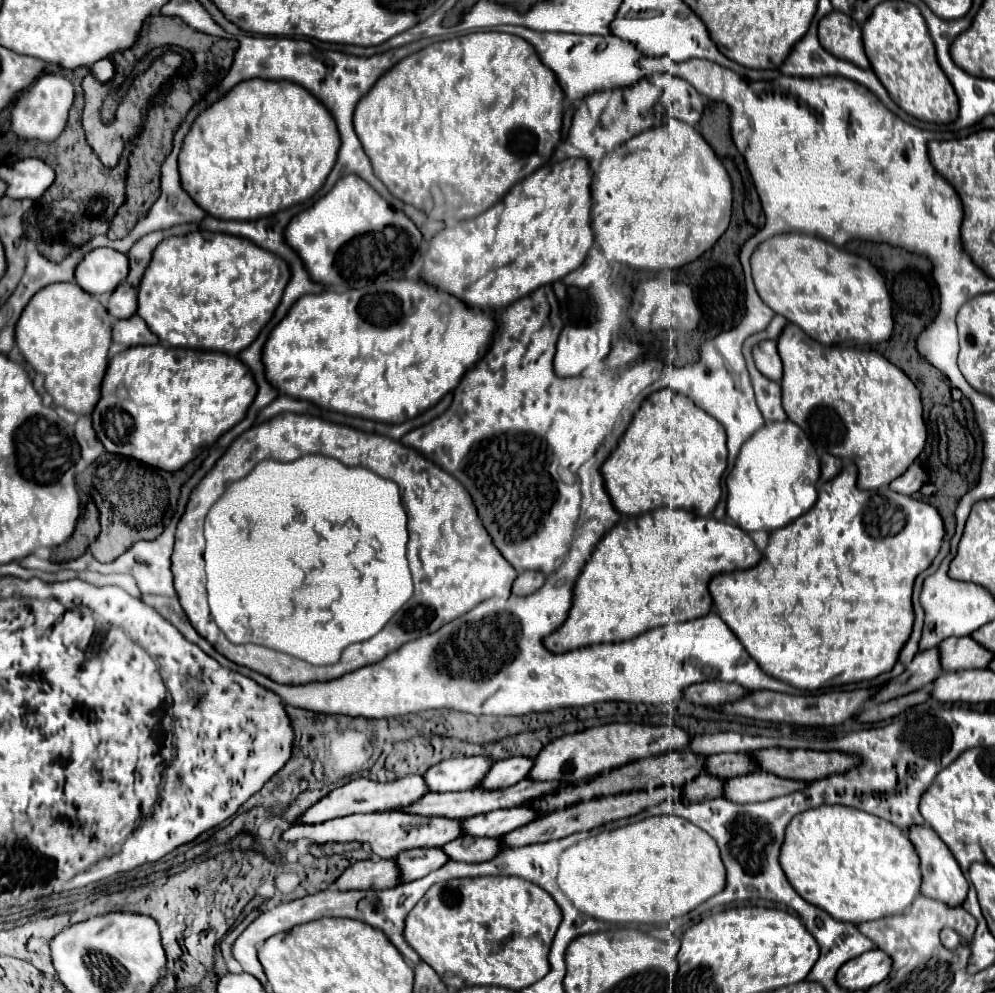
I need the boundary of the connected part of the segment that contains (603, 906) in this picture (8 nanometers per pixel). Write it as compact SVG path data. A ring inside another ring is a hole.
M672 814L652 816L610 832L600 832L588 840L570 846L560 856L560 872L558 872L560 890L572 900L572 904L582 914L616 924L670 922L672 918L688 914L714 894L722 892L726 886L724 880L726 868L722 864L720 850L714 838L702 832L692 822Z

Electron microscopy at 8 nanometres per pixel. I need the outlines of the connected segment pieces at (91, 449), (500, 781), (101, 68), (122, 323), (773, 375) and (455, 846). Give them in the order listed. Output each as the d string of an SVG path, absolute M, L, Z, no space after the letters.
M82 416L74 426L74 436L82 448L82 458L86 462L94 462L100 454L104 454L102 442L98 442L98 436L94 434L94 428L90 426L90 416Z
M526 756L498 760L498 762L494 762L494 766L490 768L490 772L486 774L486 778L482 780L480 786L488 788L488 790L512 786L514 782L520 782L522 778L526 778L528 770L532 766L534 766L534 758L526 758Z
M100 60L90 70L92 70L92 76L100 82L110 82L114 76L114 64L110 60Z
M132 316L128 320L114 320L112 340L124 346L144 346L144 344L158 344L160 338L146 326L140 316Z
M776 340L760 342L752 354L754 354L754 362L756 362L758 370L766 378L770 378L774 382L782 380L782 362L780 362L780 356L776 350Z
M462 836L444 846L444 852L452 860L462 862L486 862L502 852L502 838L474 838Z

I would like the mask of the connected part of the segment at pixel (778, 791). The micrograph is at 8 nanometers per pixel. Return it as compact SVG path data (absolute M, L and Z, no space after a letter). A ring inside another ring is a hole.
M752 772L746 776L736 776L726 782L724 796L732 802L762 802L770 798L778 798L782 794L792 794L794 790L802 790L808 782L788 780L774 776L770 772Z

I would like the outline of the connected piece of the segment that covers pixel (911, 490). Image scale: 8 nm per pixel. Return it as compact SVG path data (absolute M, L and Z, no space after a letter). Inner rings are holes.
M912 464L900 478L896 478L896 480L890 484L890 488L892 488L892 490L898 490L900 494L912 496L912 494L920 492L920 488L922 488L924 484L926 484L926 472L922 470L920 464Z

